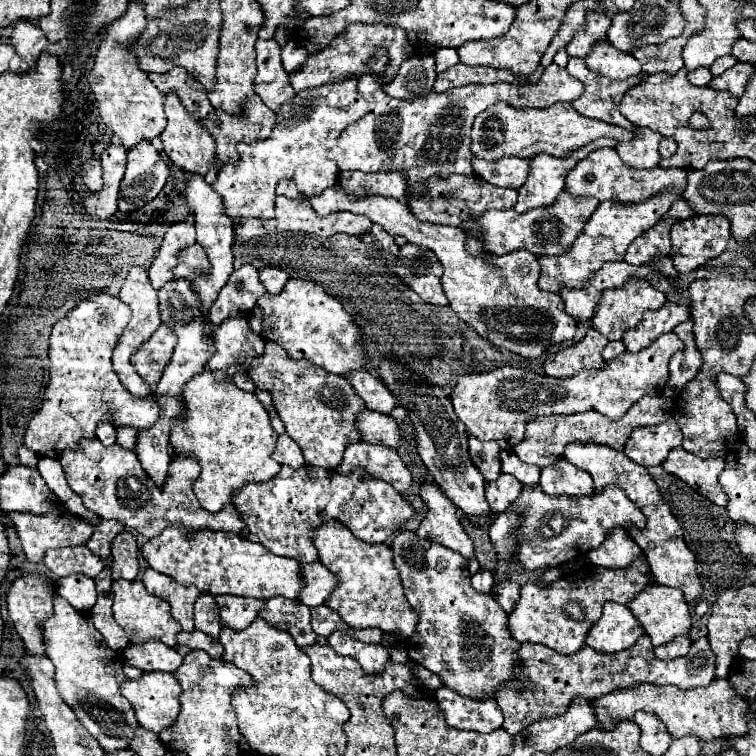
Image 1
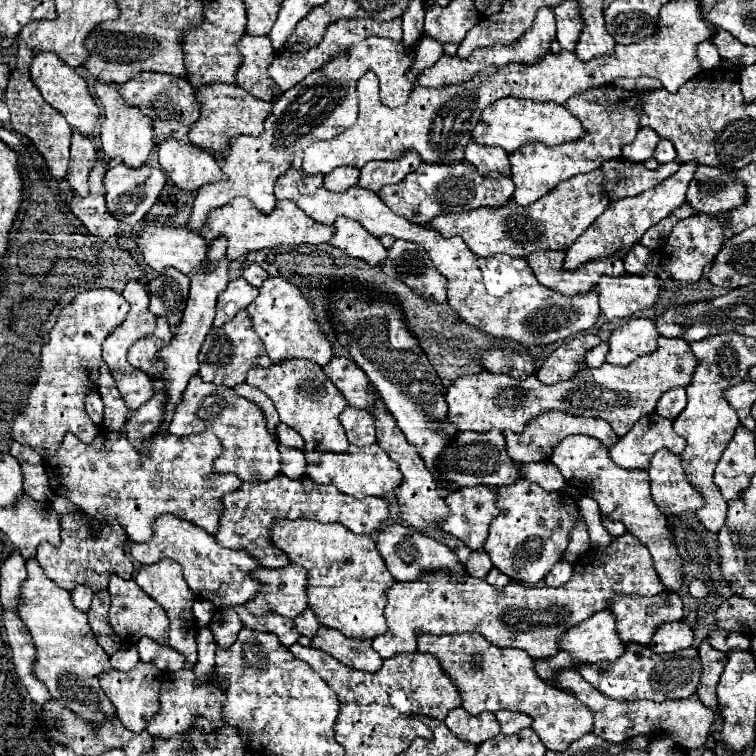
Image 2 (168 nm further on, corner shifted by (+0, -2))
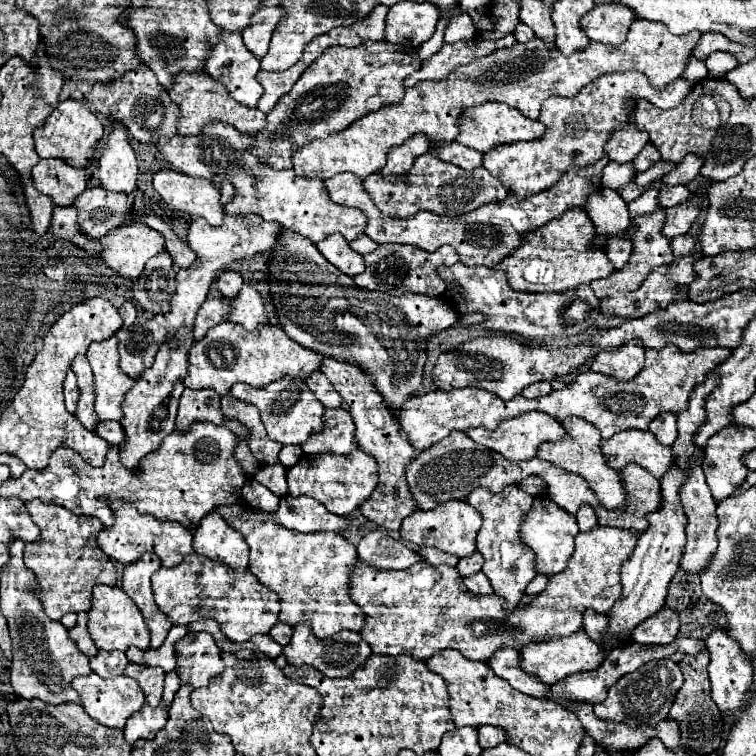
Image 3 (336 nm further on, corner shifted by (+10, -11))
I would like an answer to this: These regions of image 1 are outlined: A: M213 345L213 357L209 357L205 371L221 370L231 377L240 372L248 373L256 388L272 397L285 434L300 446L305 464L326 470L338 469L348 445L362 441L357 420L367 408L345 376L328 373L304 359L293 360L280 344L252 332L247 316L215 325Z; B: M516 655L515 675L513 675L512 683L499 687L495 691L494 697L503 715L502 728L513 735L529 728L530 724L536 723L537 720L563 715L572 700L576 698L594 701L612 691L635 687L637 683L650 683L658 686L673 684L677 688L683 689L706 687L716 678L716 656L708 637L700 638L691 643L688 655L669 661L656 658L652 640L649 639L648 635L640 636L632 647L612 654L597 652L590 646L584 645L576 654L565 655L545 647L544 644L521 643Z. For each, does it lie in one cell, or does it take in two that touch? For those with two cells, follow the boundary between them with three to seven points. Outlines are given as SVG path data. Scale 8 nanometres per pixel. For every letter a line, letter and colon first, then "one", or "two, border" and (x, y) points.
A: two, border (265, 339), (262, 353), (257, 355), (248, 364), (247, 372)
B: one

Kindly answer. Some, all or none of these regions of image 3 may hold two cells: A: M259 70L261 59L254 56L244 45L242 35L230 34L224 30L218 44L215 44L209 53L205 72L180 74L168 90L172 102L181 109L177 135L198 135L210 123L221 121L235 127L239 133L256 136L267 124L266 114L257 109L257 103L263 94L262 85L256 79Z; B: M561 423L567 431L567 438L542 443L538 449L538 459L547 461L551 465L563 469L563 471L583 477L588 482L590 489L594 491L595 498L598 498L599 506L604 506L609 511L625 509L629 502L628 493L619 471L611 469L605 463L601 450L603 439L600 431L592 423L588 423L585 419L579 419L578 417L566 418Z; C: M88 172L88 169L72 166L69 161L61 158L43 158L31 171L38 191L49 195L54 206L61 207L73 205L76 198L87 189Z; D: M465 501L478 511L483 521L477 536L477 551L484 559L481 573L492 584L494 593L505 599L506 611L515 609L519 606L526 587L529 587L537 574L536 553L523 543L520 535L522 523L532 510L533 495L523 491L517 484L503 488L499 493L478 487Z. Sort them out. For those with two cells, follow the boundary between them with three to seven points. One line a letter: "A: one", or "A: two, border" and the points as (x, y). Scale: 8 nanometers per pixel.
A: two, border (205, 73), (219, 82), (234, 99), (248, 107), (256, 108)
B: one
C: one
D: one

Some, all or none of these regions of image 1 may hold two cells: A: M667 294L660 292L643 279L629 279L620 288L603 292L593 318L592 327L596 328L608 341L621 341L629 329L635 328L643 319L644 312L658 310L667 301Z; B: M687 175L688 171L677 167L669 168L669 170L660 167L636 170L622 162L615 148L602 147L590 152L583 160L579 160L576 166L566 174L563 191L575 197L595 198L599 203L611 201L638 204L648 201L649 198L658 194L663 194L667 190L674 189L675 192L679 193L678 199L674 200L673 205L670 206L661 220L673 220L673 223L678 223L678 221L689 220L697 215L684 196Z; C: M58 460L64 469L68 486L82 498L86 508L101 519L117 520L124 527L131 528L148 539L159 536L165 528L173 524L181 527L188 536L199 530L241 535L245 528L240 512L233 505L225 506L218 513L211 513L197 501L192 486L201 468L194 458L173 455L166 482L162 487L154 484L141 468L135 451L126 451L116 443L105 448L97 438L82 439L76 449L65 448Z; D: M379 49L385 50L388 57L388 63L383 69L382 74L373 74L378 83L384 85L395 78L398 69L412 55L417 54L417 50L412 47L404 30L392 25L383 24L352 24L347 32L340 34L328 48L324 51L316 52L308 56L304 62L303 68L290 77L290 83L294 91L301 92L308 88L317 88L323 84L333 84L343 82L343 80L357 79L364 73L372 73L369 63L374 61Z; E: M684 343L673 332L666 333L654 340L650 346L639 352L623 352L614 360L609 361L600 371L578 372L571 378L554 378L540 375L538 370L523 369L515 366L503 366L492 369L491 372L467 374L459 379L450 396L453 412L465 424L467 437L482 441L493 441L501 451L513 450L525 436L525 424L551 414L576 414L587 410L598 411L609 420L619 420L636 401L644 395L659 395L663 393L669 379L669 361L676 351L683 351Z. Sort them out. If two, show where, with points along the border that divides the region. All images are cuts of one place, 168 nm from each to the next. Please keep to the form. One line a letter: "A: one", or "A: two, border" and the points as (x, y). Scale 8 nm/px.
A: one
B: one
C: one
D: one
E: one

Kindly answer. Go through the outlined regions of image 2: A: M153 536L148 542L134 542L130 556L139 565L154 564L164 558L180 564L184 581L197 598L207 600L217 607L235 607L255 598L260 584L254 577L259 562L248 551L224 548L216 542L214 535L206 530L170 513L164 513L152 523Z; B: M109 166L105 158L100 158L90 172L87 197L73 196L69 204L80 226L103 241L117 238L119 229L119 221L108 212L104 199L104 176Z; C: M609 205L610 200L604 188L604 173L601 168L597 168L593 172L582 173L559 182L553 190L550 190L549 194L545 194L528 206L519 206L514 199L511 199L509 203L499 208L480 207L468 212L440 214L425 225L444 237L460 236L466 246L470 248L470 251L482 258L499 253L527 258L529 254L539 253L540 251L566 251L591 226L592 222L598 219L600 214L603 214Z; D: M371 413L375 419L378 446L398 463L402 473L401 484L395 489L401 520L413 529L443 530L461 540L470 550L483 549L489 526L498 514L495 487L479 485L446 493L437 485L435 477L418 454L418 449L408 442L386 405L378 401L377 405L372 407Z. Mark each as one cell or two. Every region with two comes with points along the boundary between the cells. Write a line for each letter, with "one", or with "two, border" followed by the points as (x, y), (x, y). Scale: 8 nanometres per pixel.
A: one
B: one
C: one
D: two, border (446, 493), (444, 501), (447, 505), (448, 513), (438, 524), (439, 528)

